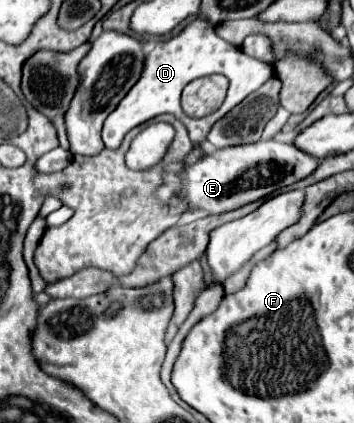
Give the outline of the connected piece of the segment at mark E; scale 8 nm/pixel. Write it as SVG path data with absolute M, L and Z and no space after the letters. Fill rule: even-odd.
M269 139L269 141L251 143L251 145L235 145L235 147L217 149L205 155L199 163L191 167L183 167L181 179L183 179L185 201L189 205L189 211L201 209L205 213L219 215L235 207L247 205L251 201L269 197L271 193L305 179L315 169L317 169L317 161L309 153L303 153L295 145Z

